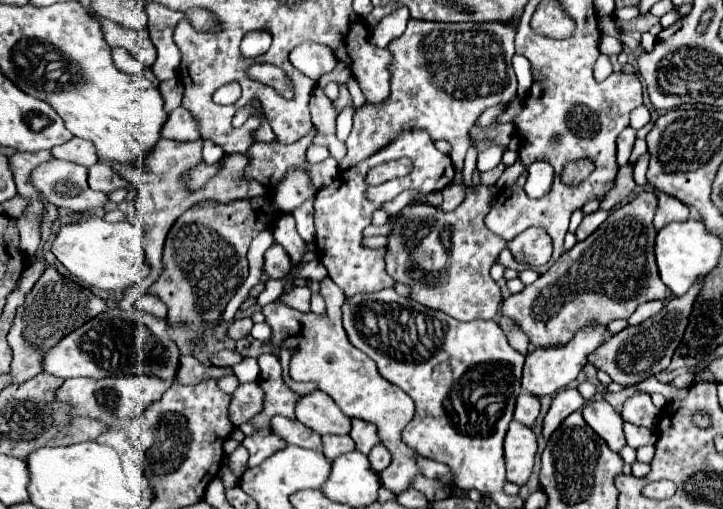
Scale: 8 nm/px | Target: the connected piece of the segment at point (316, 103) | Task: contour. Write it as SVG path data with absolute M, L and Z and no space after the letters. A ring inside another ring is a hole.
M315 88L309 100L309 110L311 110L311 120L315 126L315 138L313 144L329 148L331 156L335 160L341 160L345 154L345 144L335 136L335 120L337 120L337 108L335 104L327 98L323 88Z

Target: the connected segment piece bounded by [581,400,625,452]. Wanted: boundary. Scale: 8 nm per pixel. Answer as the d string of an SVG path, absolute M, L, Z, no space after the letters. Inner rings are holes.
M591 400L581 408L585 422L607 442L607 446L619 452L625 446L623 438L623 418L613 410L607 400Z

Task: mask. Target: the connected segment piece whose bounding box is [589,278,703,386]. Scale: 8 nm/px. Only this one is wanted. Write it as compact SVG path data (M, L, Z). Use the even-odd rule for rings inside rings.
M699 278L699 282L695 282L687 294L683 294L679 298L671 298L669 302L665 302L665 306L659 314L651 316L649 320L645 320L639 326L627 326L619 334L605 340L599 348L595 348L589 354L589 356L597 356L595 366L601 370L607 370L615 382L625 384L625 386L663 372L669 366L669 360L671 360L675 348L679 346L683 334L685 334L693 304L695 304L701 288L703 288L703 278ZM603 356L607 356L607 358L603 358ZM619 372L623 374L621 378L619 378Z

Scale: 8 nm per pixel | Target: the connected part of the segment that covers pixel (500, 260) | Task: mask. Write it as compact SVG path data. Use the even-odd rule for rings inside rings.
M503 248L503 250L501 250L501 254L497 256L497 260L495 260L495 262L497 262L497 264L501 264L501 266L505 266L505 268L515 269L517 271L521 271L530 267L517 264L517 262L513 260L513 256L511 256L511 252L509 252L507 248Z

